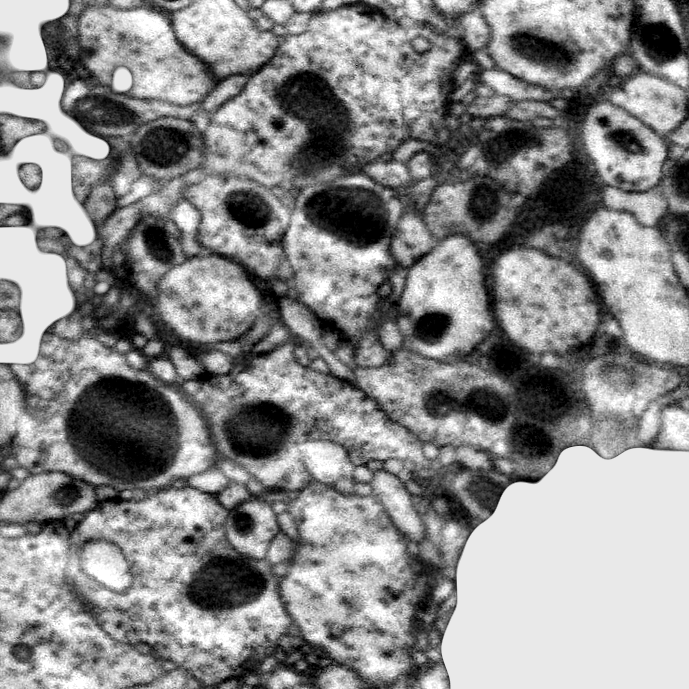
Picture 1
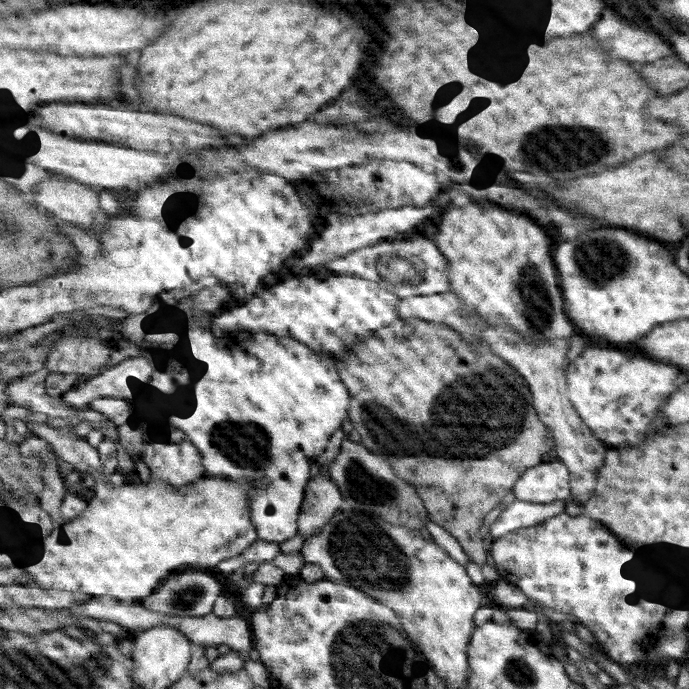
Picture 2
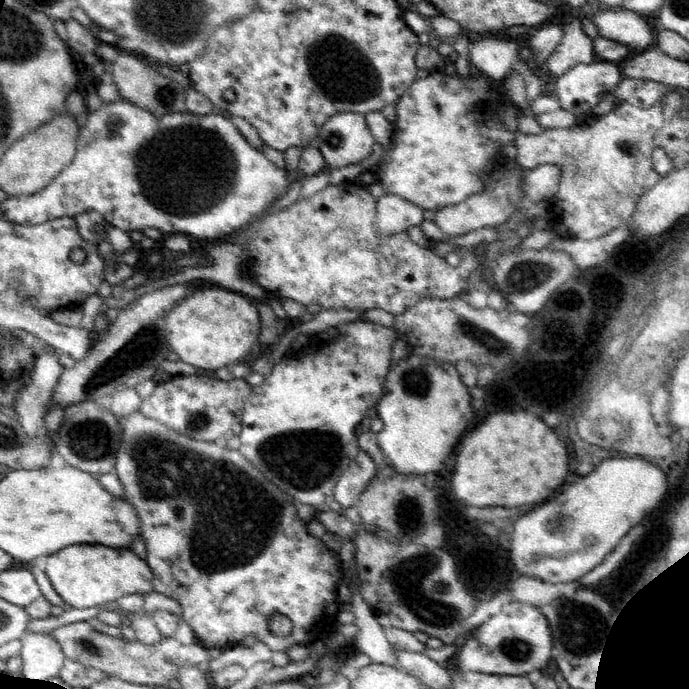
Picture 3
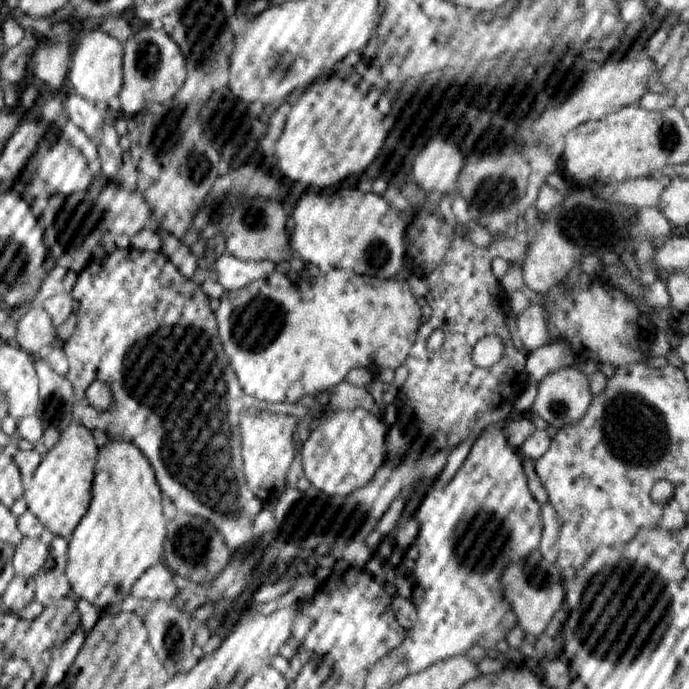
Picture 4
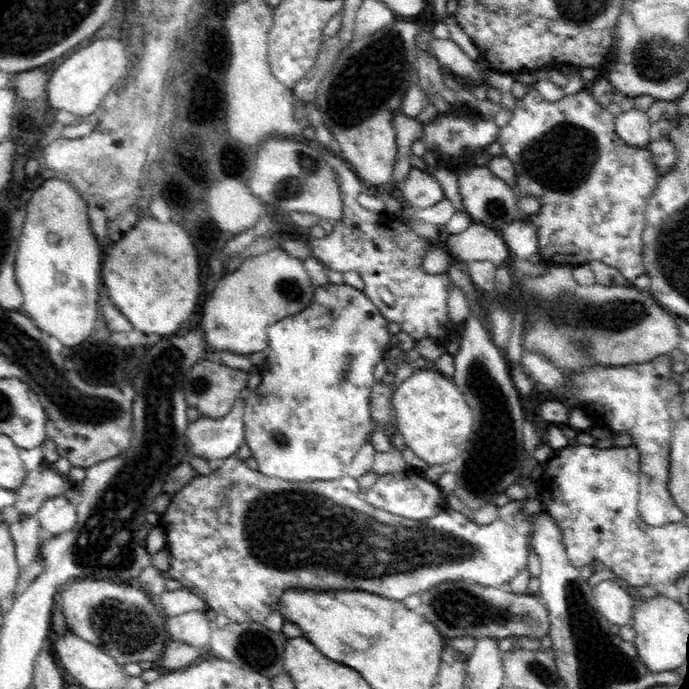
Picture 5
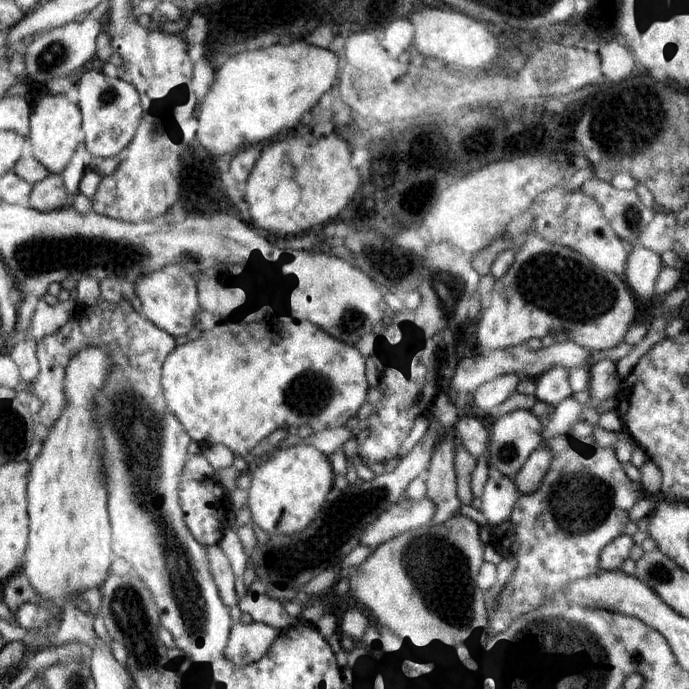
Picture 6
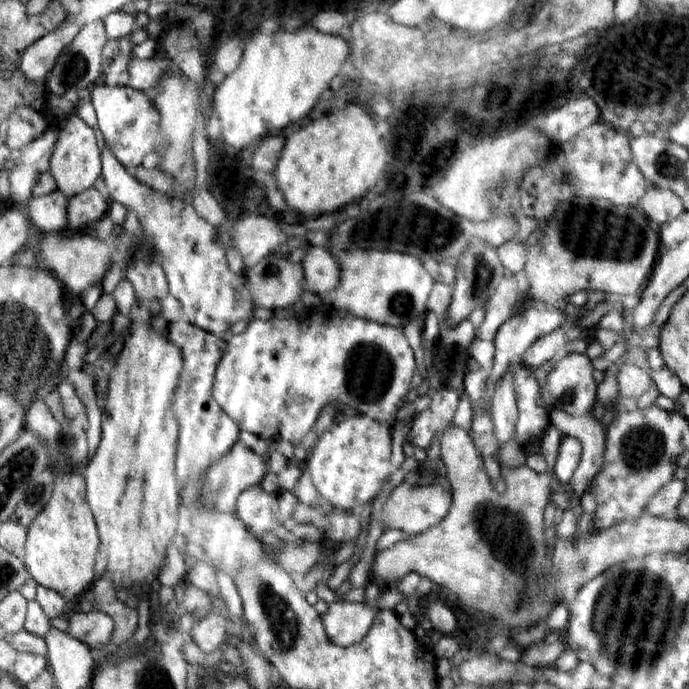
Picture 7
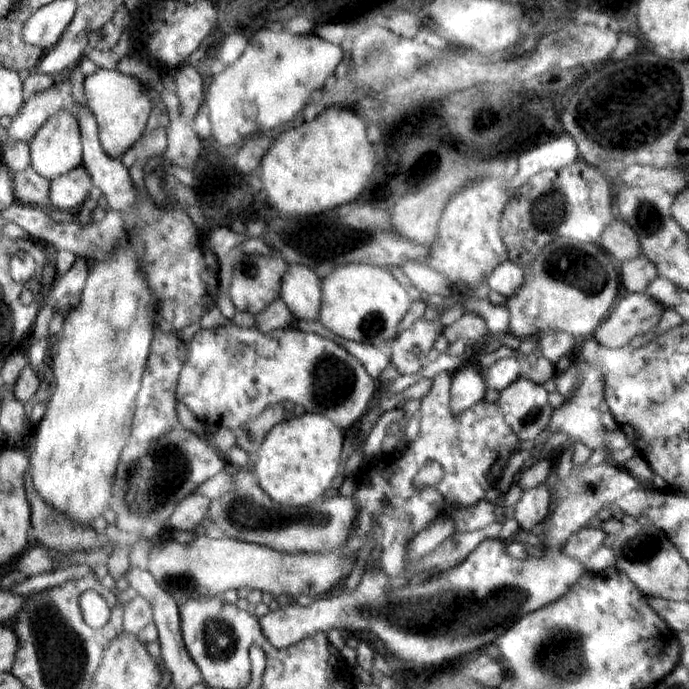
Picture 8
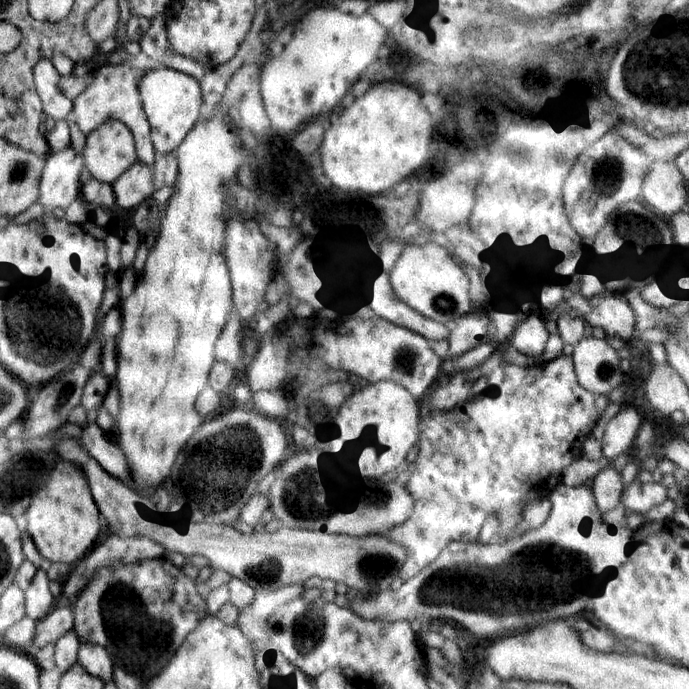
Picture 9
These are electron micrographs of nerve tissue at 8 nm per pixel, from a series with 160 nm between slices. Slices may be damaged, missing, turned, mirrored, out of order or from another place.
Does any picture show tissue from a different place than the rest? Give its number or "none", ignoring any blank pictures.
2

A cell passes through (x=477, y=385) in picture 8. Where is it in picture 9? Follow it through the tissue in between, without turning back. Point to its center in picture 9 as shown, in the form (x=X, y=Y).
(x=531, y=339)

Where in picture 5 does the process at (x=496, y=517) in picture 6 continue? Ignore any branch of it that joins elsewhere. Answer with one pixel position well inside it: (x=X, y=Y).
(x=521, y=237)

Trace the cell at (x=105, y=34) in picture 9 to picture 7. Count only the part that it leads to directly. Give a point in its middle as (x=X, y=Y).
(x=37, y=64)

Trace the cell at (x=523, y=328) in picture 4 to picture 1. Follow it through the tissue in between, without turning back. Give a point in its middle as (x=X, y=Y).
(x=326, y=462)

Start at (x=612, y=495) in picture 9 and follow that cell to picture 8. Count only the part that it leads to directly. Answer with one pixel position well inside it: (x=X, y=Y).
(x=533, y=507)

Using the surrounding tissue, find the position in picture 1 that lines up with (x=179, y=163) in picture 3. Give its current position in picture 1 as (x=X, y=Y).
(x=117, y=436)

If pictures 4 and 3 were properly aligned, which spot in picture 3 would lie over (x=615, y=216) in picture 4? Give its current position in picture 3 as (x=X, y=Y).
(x=539, y=158)

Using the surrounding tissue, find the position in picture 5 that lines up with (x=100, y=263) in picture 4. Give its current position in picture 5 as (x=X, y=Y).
(x=154, y=549)

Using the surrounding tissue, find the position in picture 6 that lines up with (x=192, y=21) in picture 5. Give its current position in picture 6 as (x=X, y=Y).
(x=535, y=107)

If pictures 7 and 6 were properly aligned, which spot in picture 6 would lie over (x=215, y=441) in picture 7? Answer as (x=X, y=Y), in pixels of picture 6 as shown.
(x=162, y=442)

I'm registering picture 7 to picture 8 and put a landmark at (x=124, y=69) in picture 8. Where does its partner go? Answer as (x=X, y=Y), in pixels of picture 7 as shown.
(x=138, y=84)

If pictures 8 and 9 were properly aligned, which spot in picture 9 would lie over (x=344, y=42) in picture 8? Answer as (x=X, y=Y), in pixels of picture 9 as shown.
(x=384, y=21)

